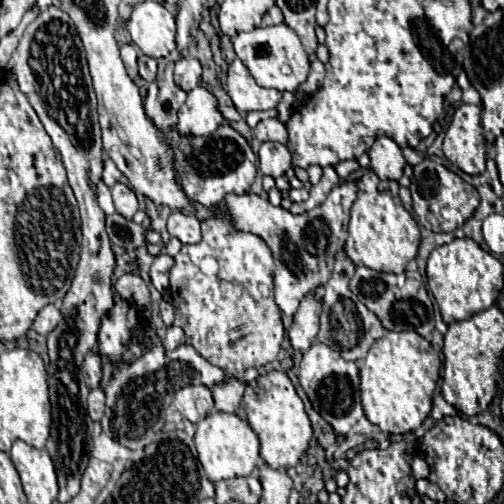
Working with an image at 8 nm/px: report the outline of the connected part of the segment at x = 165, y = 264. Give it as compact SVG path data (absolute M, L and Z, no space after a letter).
M165 253L155 257L155 261L151 265L149 275L151 275L151 281L153 281L153 285L159 293L165 293L169 289L169 271L171 271L171 267L173 267L173 257L169 257Z

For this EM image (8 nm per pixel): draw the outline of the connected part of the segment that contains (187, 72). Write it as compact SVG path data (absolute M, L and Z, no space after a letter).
M185 57L175 63L175 83L183 91L191 91L199 85L201 79L201 63L193 57Z

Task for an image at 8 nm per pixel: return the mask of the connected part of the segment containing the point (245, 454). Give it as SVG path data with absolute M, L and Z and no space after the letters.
M215 411L207 415L203 421L199 421L195 433L195 447L199 453L199 461L213 483L221 479L251 475L259 459L259 437L251 429L251 425L235 413Z

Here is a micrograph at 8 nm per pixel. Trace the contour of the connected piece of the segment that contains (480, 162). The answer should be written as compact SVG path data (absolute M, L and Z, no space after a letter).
M461 105L443 139L445 157L469 175L485 173L485 139L481 127L481 107Z

